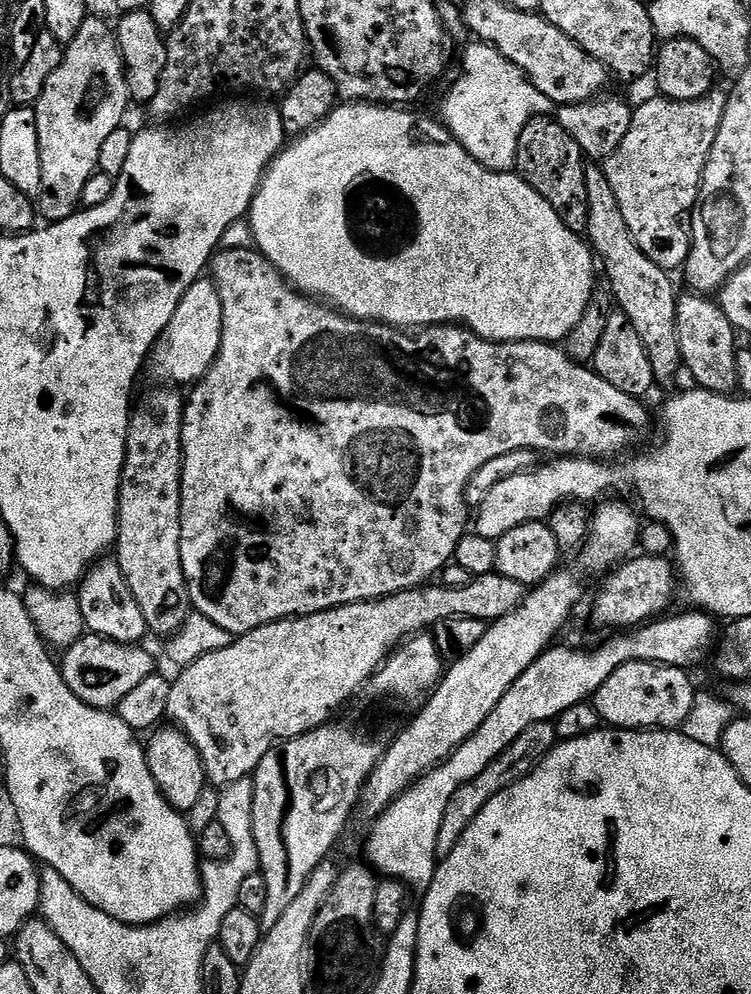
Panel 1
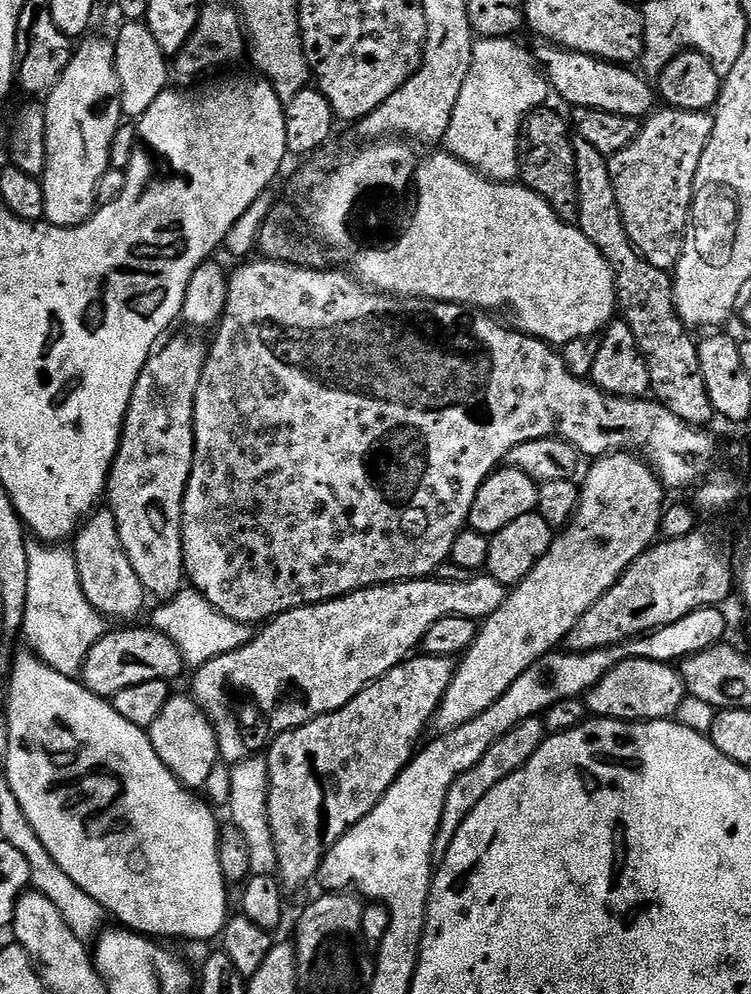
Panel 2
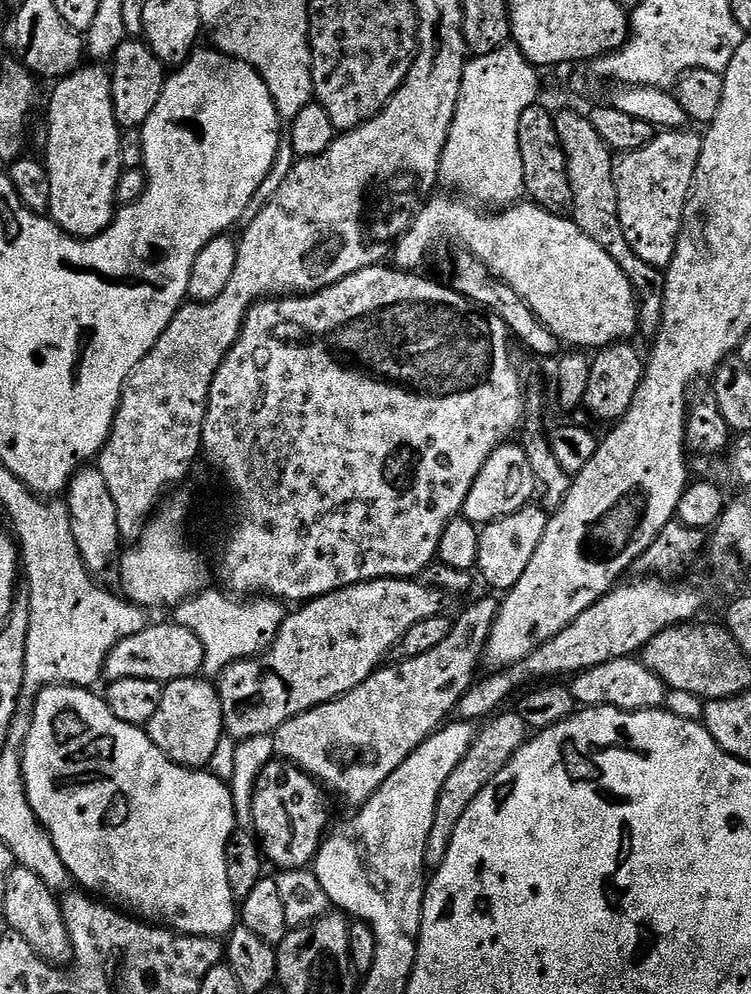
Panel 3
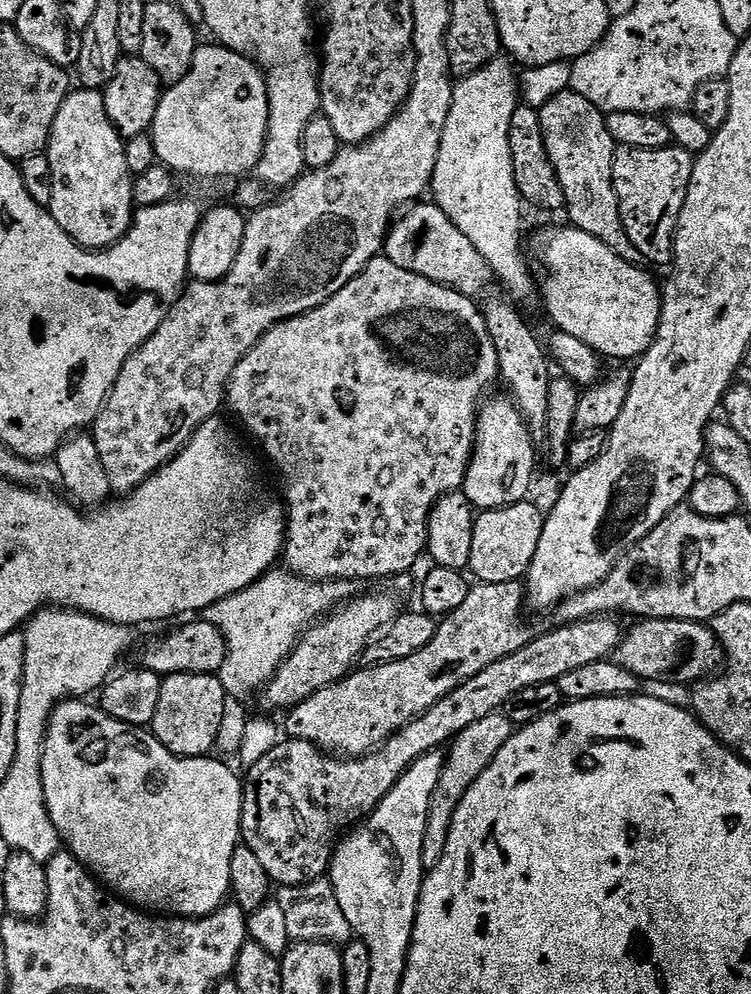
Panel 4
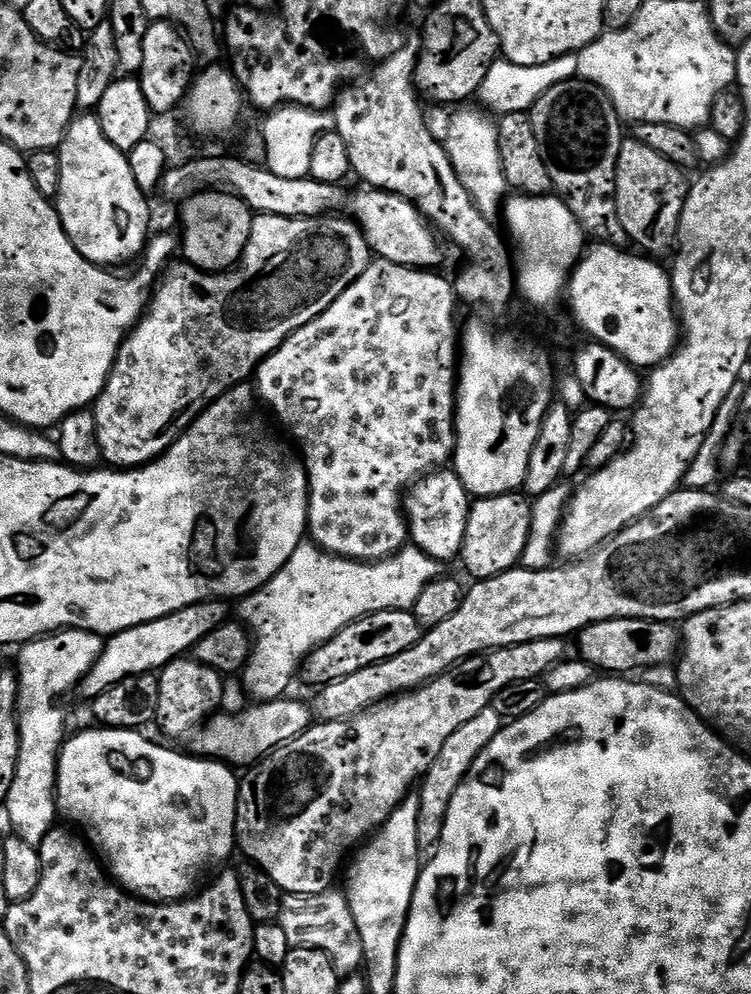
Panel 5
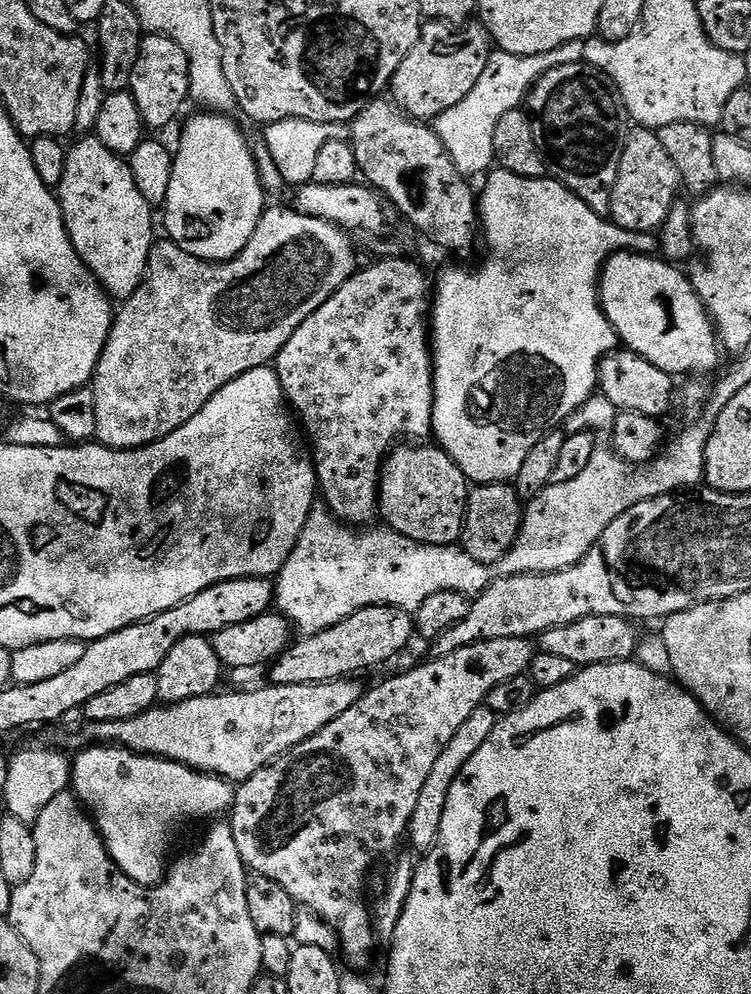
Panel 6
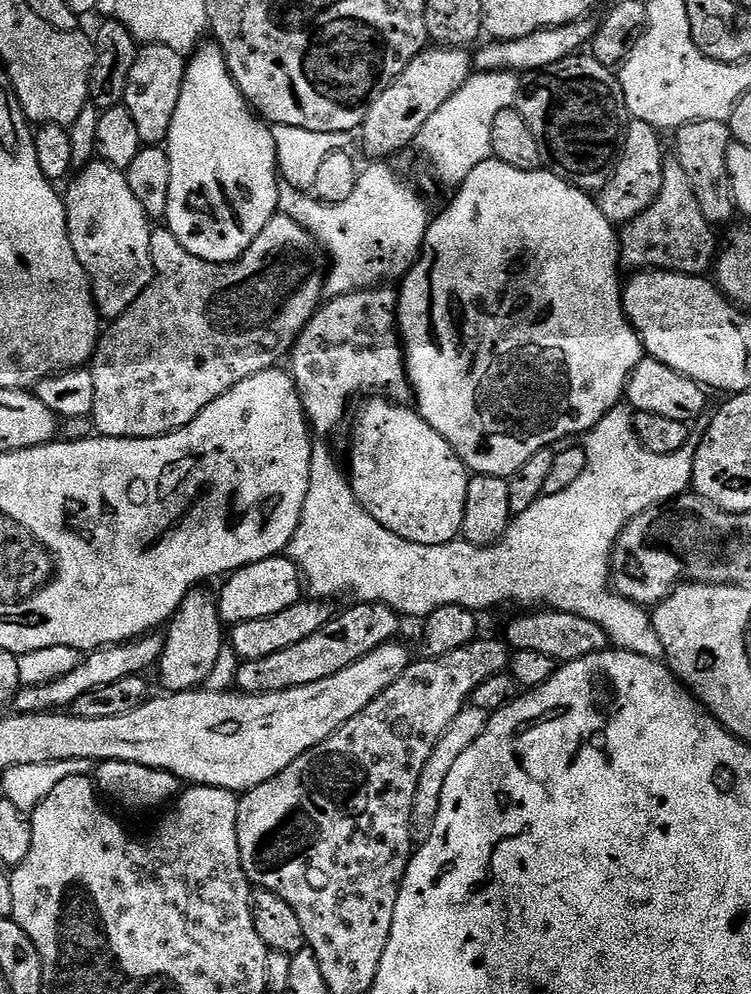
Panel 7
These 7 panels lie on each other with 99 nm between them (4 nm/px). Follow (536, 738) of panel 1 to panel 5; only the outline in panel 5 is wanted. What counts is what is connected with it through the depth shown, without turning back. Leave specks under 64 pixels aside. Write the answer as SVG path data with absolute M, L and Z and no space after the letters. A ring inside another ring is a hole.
M492 707L482 710L482 714L470 718L470 722L465 722L460 729L454 730L450 734L448 741L442 745L442 750L438 758L434 758L434 766L428 768L428 773L419 781L418 795L418 854L421 865L429 864L436 857L436 849L440 847L442 838L442 826L446 826L446 814L450 810L450 802L458 790L458 786L466 778L470 766L494 742L494 738L500 733L502 721L498 710Z

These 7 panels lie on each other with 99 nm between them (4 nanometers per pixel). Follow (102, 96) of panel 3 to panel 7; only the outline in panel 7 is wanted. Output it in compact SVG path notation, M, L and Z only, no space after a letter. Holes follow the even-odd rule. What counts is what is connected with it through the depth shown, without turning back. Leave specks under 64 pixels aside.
M99 158L79 169L71 177L67 185L68 193L63 193L66 222L70 234L70 246L74 246L74 254L78 262L82 262L82 270L86 270L88 281L92 283L92 293L96 299L96 308L105 321L111 322L126 314L136 299L150 286L152 281L152 255L150 254L150 238L154 228L148 219L146 210L134 198L130 191L130 182L121 169L110 166Z

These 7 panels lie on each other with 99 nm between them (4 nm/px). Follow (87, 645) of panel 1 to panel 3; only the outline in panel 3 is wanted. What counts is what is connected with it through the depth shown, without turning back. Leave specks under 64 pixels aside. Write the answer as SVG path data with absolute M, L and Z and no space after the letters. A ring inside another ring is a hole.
M169 622L169 624L149 623L146 630L122 638L110 650L104 663L104 676L109 681L118 678L150 678L159 684L169 684L178 678L200 676L204 671L204 651L198 634L186 630L186 626Z

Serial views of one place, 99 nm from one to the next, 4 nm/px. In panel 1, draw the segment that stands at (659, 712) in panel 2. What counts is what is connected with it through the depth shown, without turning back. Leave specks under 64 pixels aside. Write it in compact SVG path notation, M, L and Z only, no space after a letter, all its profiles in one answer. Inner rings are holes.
M630 662L626 666L618 666L618 670L614 670L614 674L610 674L610 678L606 678L606 682L602 682L602 686L598 686L598 690L595 696L592 697L590 703L598 710L601 721L603 721L605 725L613 728L631 728L633 730L676 730L686 722L686 714L690 714L690 706L694 706L694 698L698 691L697 685L692 685L692 680L688 676L691 675L683 668L666 666L665 664L651 664L650 662Z

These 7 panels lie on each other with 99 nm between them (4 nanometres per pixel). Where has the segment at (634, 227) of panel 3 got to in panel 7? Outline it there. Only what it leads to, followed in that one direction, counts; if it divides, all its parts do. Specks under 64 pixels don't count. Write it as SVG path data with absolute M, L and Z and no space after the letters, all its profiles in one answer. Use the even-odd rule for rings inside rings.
M629 119L624 149L620 151L620 161L605 188L598 193L598 203L602 214L613 226L629 224L642 210L646 210L658 198L662 188L662 174L666 163L664 148L660 145L661 133L654 127L641 120Z

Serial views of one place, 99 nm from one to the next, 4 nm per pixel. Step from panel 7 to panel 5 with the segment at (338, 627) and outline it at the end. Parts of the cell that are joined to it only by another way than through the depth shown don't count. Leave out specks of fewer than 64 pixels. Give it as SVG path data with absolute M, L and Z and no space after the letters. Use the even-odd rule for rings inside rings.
M410 610L372 612L334 634L334 638L319 644L302 665L302 680L304 676L308 684L332 684L335 680L341 680L350 674L358 674L358 670L366 670L366 666L374 666L386 658L394 658L394 654L402 654L402 650L410 650L410 646L419 642L421 635L420 623Z

